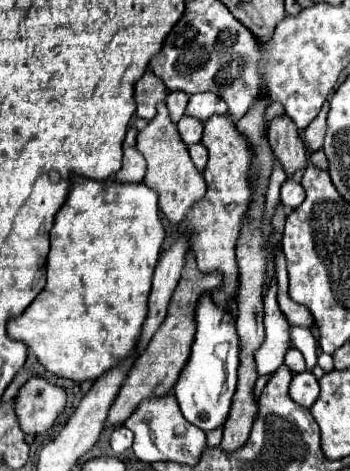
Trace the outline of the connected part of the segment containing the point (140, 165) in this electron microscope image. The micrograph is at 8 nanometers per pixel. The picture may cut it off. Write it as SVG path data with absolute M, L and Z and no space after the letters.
M129 127L123 143L123 167L115 173L115 181L131 181L131 183L143 181L145 159L135 149L135 137L137 137L137 129Z

